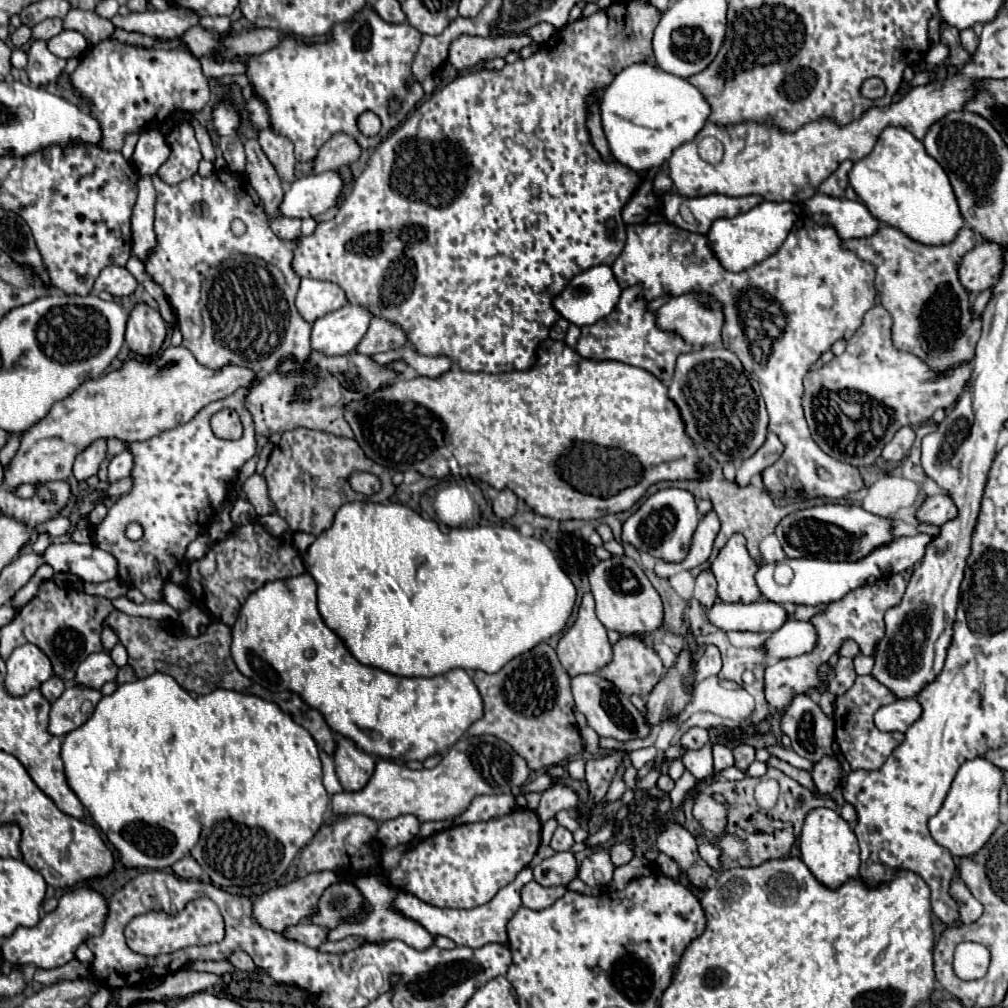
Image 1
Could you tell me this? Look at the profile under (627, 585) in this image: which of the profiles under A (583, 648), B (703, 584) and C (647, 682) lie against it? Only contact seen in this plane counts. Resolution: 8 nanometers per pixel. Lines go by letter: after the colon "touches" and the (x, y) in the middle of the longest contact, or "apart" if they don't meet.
A: touches (596, 612)
B: apart
C: touches (632, 635)

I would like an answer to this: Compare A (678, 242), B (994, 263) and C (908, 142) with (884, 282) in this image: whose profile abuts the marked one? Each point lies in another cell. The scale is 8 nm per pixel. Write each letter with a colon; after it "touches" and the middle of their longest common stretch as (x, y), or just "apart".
A: touches (864, 261)
B: touches (958, 272)
C: touches (919, 241)

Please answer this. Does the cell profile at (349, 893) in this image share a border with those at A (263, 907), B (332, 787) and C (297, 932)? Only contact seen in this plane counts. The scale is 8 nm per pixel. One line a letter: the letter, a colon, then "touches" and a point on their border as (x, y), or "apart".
A: touches (320, 896)
B: apart
C: touches (316, 925)

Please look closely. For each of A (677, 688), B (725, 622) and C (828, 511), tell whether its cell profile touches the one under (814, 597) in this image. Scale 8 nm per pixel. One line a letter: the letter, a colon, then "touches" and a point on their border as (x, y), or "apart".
A: apart
B: touches (776, 602)
C: touches (842, 560)

